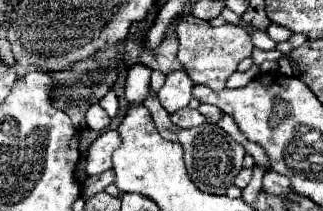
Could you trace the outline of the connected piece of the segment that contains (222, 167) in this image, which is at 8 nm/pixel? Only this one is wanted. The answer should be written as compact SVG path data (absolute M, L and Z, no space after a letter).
M148 95L148 99L144 101L144 105L148 107L148 111L152 113L152 119L156 123L156 129L160 131L160 135L168 141L178 141L184 147L184 161L186 161L186 169L188 175L192 179L192 183L204 191L204 193L212 193L212 195L224 195L226 189L230 185L234 185L236 175L242 169L242 157L246 155L244 147L238 145L228 133L224 133L218 125L214 123L202 123L198 127L190 127L190 129L180 129L170 121L170 113L164 111L164 107L158 103L156 97Z

